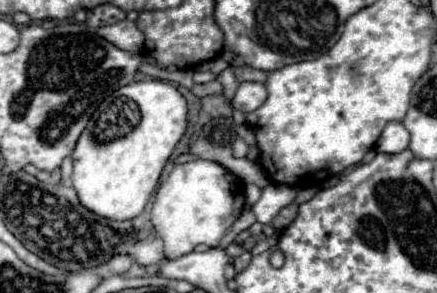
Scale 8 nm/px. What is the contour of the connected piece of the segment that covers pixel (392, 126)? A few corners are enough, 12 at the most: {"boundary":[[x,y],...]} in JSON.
{"boundary":[[390,122],[376,152],[398,154],[410,144],[410,134],[400,122]]}

